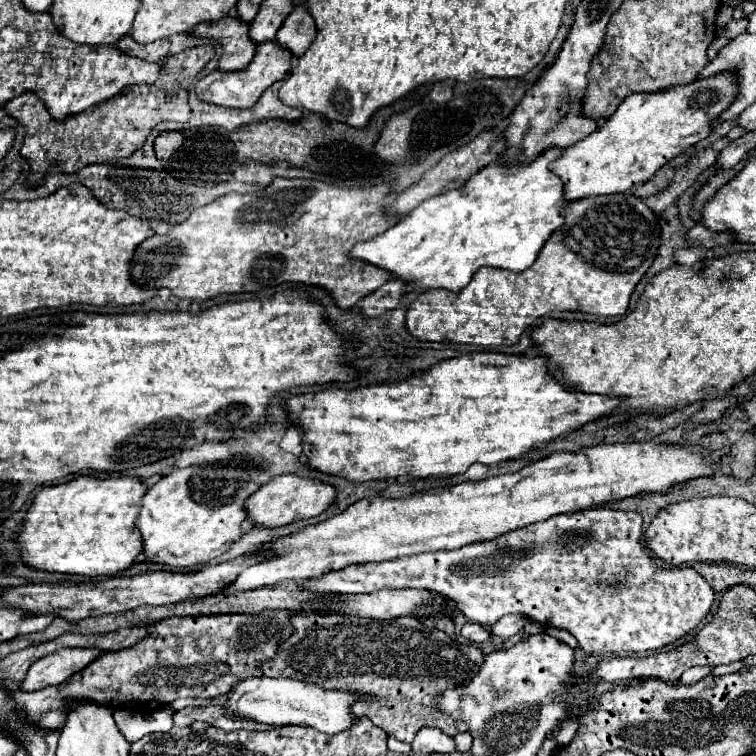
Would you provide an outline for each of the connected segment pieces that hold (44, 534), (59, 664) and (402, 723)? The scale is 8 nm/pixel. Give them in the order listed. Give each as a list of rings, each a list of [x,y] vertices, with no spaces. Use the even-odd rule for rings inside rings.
[[[78,475],[68,483],[42,487],[18,535],[24,563],[42,571],[86,577],[114,577],[124,573],[144,551],[136,519],[146,491],[148,485],[144,479],[124,475]]]
[[[60,649],[44,659],[38,659],[28,669],[22,691],[38,691],[48,685],[60,685],[76,671],[84,669],[94,657],[98,657],[98,649]]]
[[[296,615],[292,635],[280,641],[280,647],[272,659],[260,663],[260,671],[266,677],[290,677],[304,683],[316,683],[318,687],[332,691],[336,689],[336,691],[364,693],[366,699],[352,703],[352,715],[356,717],[366,715],[368,719],[372,719],[374,725],[384,729],[388,735],[404,743],[412,743],[416,731],[422,727],[438,727],[450,737],[464,733],[468,729],[466,723],[436,713],[432,709],[432,701],[438,695],[438,691],[466,683],[478,671],[482,661],[484,661],[484,653],[478,647],[462,645],[454,641],[450,635],[446,635],[444,631],[432,625],[424,625],[412,617],[372,621],[372,619],[348,617],[348,615]]]

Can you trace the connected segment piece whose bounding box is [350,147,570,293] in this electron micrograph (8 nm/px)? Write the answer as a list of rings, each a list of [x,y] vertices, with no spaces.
[[[552,147],[526,165],[496,161],[482,167],[468,183],[426,199],[386,233],[358,243],[350,255],[414,283],[408,287],[414,293],[440,287],[460,291],[484,265],[524,271],[536,261],[548,237],[564,225],[564,209],[570,201],[564,197],[562,179],[550,171],[550,163],[564,151],[564,147]]]

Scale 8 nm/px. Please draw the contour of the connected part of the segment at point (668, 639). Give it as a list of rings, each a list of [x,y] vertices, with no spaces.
[[[592,509],[564,513],[548,521],[508,531],[496,539],[470,543],[454,551],[408,555],[384,563],[352,565],[304,581],[304,591],[320,593],[372,593],[382,587],[422,587],[450,595],[460,611],[474,623],[492,627],[508,613],[522,613],[542,625],[570,631],[586,655],[636,651],[644,637],[644,651],[660,649],[692,631],[710,611],[712,587],[692,567],[658,567],[642,543],[642,517],[634,511]]]

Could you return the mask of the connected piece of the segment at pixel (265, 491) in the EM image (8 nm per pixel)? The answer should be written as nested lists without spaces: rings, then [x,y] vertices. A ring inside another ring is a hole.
[[[284,473],[280,477],[274,477],[270,483],[262,485],[246,501],[246,509],[248,509],[248,517],[254,519],[256,525],[280,527],[298,519],[308,519],[324,513],[332,505],[332,499],[336,499],[336,489],[332,485],[320,483],[318,479],[300,477],[296,473]]]

